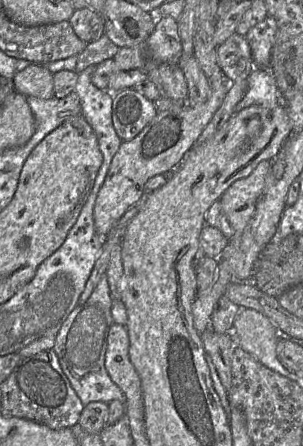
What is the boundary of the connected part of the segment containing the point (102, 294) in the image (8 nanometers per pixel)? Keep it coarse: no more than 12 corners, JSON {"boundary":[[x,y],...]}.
{"boundary":[[104,275],[53,347],[84,407],[126,402],[105,368],[113,298]]}

